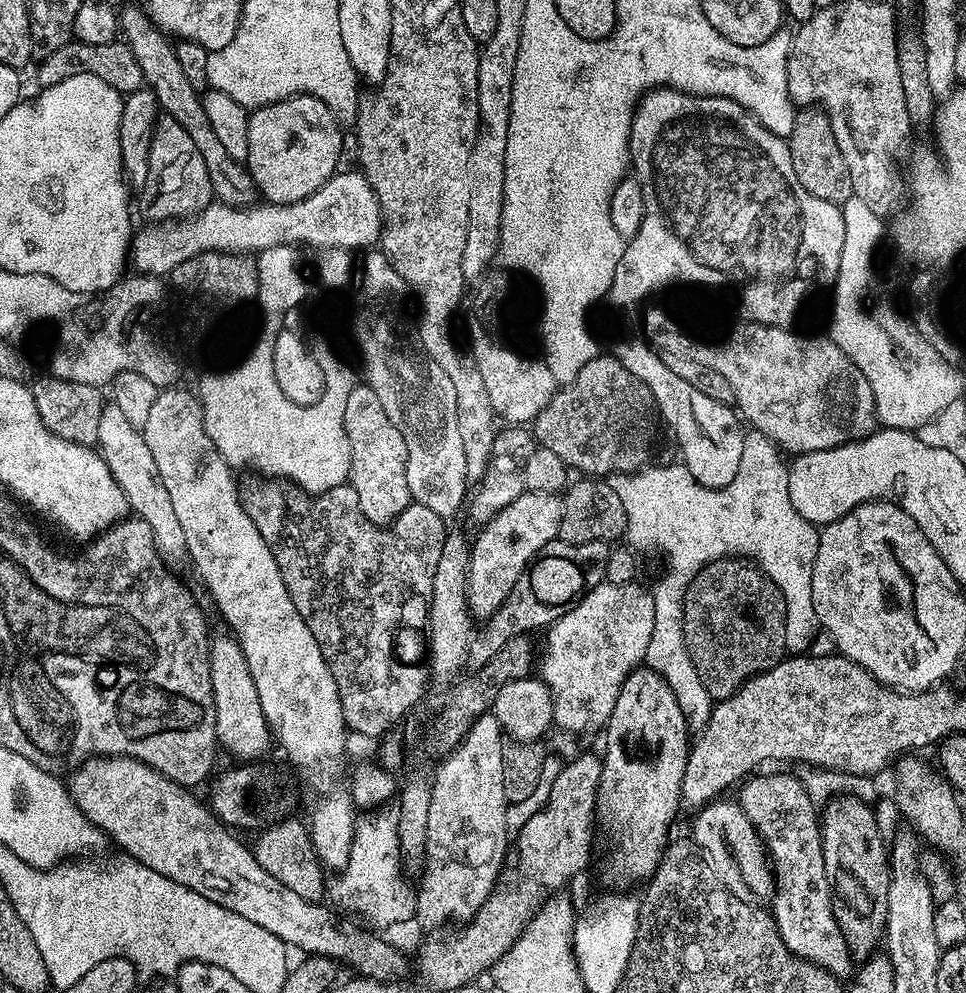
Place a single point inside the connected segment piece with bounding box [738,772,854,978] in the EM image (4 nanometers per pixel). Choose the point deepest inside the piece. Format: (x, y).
(784, 814)

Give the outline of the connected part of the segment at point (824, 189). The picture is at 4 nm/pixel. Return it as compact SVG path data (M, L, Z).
M815 106L801 107L794 118L794 130L790 130L786 143L789 165L794 174L798 174L802 190L814 194L814 198L822 198L822 202L841 206L852 197L850 170L846 170L846 158L842 158L842 150L838 150L838 138L834 138L830 118L824 113L824 109Z

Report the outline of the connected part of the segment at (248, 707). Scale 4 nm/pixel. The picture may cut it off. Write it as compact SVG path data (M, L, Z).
M213 635L210 640L210 682L214 690L214 710L216 711L216 738L221 749L233 752L244 762L252 762L268 748L270 729L268 720L262 714L262 702L258 702L258 690L246 666L244 651L235 636Z

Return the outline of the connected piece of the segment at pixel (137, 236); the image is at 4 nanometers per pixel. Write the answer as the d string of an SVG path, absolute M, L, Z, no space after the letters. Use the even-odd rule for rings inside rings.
M344 170L337 172L335 175L330 177L314 194L308 196L304 200L299 200L292 204L270 204L267 202L262 202L259 204L245 206L242 208L236 208L231 204L224 204L220 201L214 200L202 211L196 213L193 216L183 217L179 220L163 220L159 222L152 222L143 225L144 228L140 227L133 233L132 242L129 245L129 259L130 264L137 273L141 275L152 275L157 277L163 277L171 275L171 272L175 266L181 265L182 262L192 260L200 253L206 252L234 252L237 254L252 254L259 252L262 249L273 248L276 245L290 244L297 245L298 242L306 242L312 246L318 246L317 248L347 248L349 250L357 250L356 248L365 248L375 245L379 241L380 231L383 228L383 216L380 212L380 203L377 202L377 196L374 194L372 187L370 186L368 180L365 178L362 172L358 170L353 170L353 172L344 172Z

